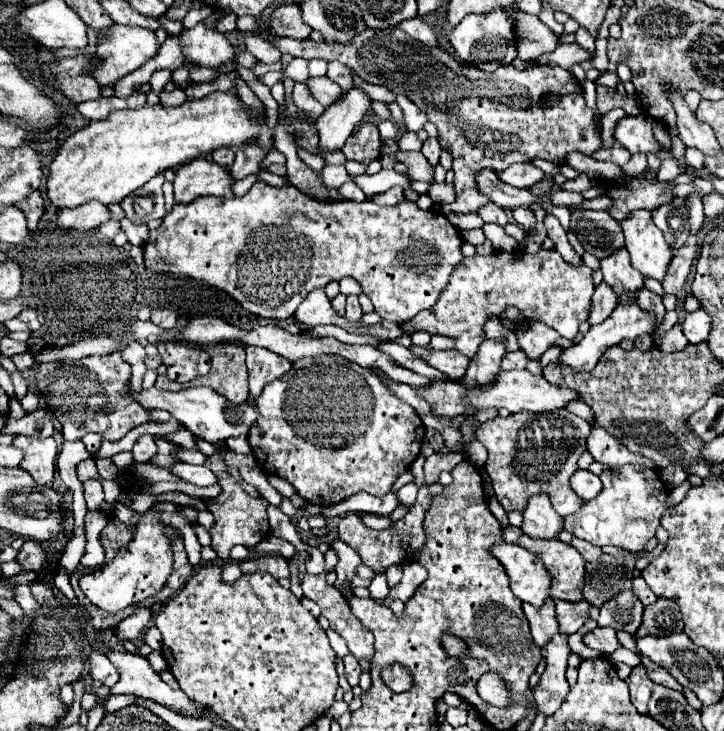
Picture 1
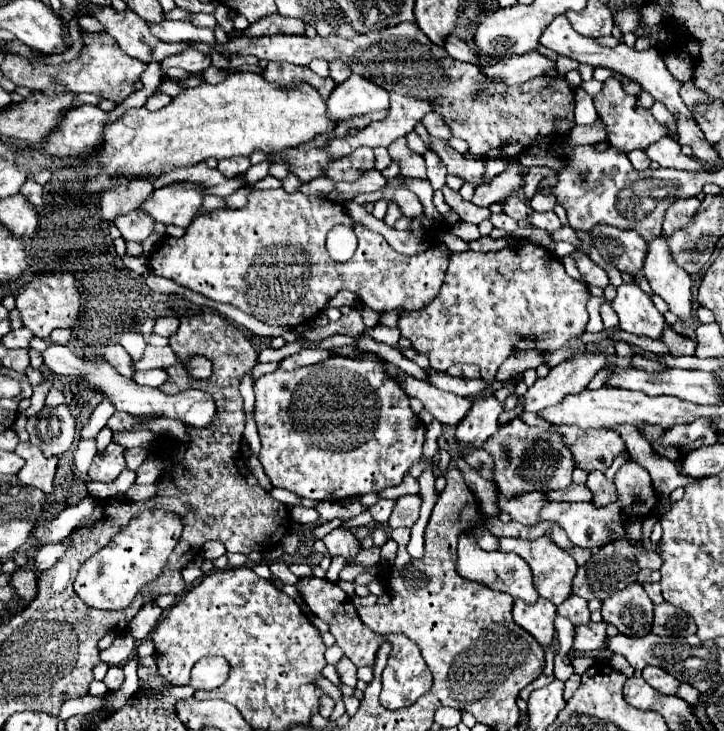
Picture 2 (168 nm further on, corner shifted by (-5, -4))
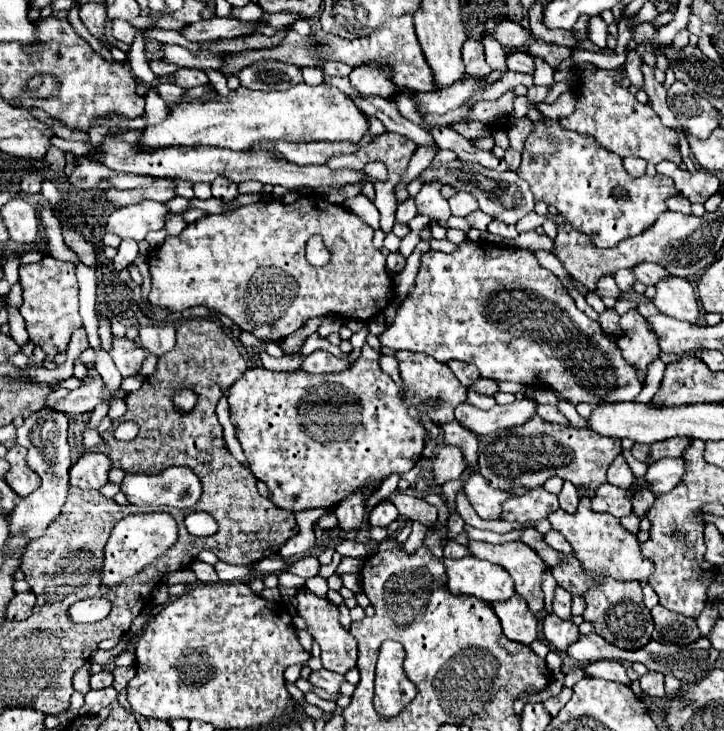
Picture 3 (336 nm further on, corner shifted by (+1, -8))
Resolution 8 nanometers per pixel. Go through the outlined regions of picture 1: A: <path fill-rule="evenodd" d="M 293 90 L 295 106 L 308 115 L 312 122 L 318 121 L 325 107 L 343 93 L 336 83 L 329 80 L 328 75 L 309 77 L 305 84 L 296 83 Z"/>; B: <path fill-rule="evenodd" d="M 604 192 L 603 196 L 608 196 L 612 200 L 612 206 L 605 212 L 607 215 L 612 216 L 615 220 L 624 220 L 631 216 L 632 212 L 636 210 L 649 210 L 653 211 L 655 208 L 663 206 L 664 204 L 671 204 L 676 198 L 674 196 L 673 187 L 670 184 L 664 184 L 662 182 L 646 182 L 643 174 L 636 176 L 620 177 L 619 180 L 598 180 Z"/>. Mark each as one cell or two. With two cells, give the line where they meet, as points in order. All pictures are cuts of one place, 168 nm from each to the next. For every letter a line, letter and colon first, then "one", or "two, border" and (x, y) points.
A: two, border (305, 84), (309, 93), (324, 107)
B: one

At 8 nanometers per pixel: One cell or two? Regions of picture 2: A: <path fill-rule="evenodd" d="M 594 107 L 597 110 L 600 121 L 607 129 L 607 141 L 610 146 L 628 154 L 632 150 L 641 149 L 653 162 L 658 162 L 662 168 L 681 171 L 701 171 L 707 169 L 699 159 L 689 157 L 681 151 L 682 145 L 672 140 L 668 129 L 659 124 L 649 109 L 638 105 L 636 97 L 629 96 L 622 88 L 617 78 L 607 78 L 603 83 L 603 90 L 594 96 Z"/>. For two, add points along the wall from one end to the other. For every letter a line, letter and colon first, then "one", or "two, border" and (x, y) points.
A: two, border (668, 134), (649, 143), (644, 149)

